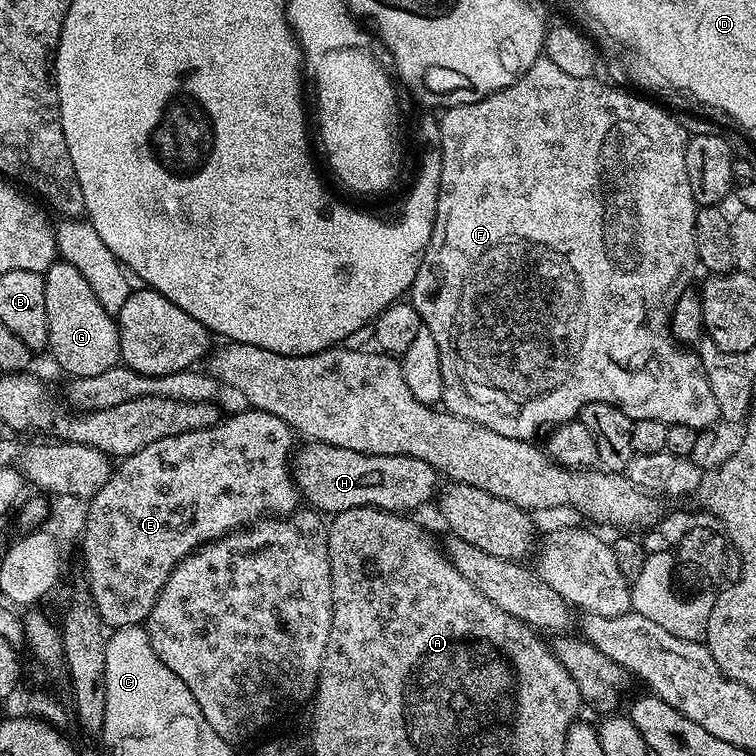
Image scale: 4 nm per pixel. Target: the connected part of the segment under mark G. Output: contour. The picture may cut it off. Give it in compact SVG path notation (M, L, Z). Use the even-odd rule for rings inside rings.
M57 259L51 264L47 272L43 273L44 289L46 290L46 322L48 323L47 351L52 352L56 364L62 371L68 372L69 377L93 376L102 374L102 370L110 370L115 364L121 363L120 359L120 329L117 321L106 310L102 310L102 302L90 290L90 282L82 278L82 274L70 266L70 262Z

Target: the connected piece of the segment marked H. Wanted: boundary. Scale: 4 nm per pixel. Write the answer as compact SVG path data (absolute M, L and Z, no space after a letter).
M305 443L305 448L295 453L291 461L292 479L296 487L300 489L300 495L308 500L313 509L321 514L335 514L342 510L354 510L355 508L380 508L384 512L397 514L411 513L411 508L420 508L428 499L435 497L438 492L436 479L438 473L434 466L422 462L422 458L410 458L409 456L375 456L374 454L362 454L358 450L342 450L338 446L329 444Z

